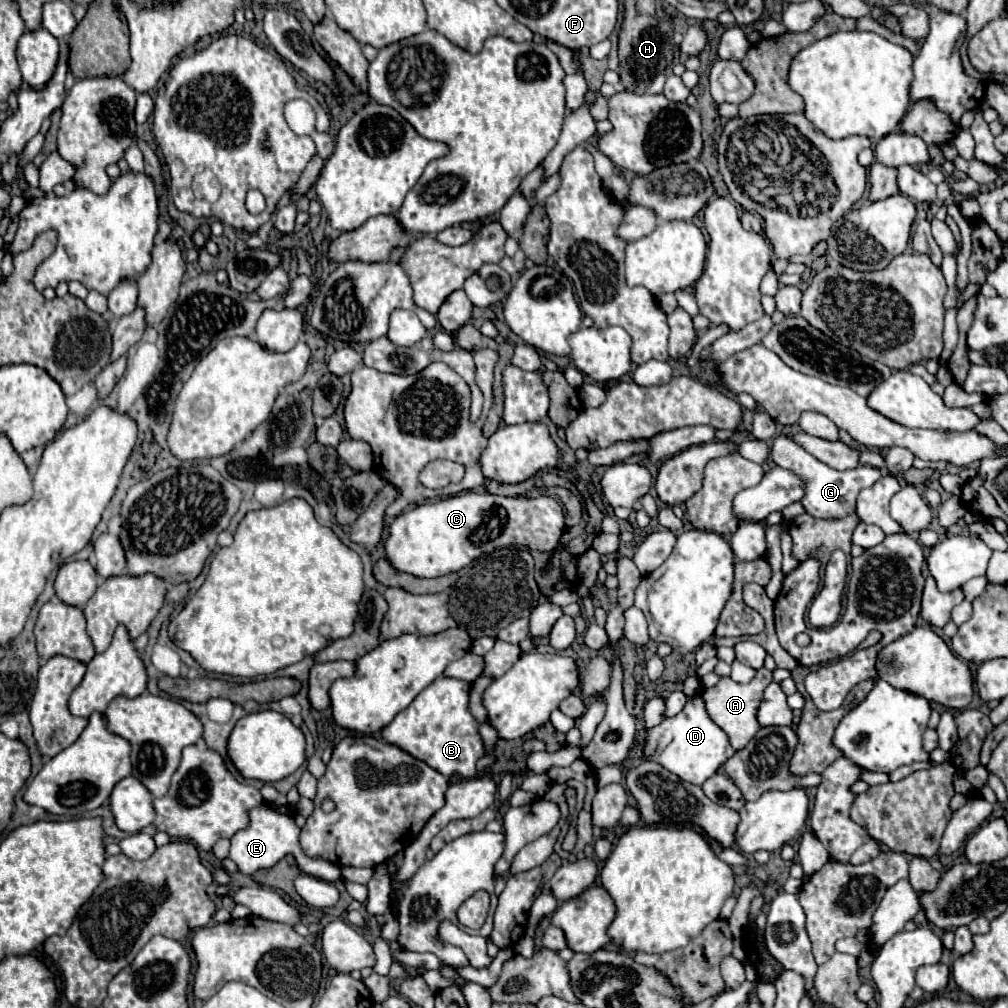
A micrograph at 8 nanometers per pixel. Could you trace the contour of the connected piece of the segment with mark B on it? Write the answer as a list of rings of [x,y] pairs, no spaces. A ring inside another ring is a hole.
[[[438,677],[422,693],[418,693],[416,699],[404,711],[400,711],[390,725],[384,727],[382,737],[412,757],[428,763],[444,777],[458,775],[462,779],[472,779],[476,775],[476,763],[484,755],[484,743],[478,731],[478,721],[468,711],[468,699],[468,681]]]

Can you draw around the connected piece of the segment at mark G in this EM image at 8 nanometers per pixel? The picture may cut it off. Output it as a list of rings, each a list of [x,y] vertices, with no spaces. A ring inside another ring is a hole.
[[[780,435],[774,439],[770,457],[776,465],[794,471],[796,475],[800,475],[806,481],[806,495],[802,497],[802,505],[806,507],[806,513],[810,513],[812,517],[818,517],[818,519],[832,519],[832,517],[840,519],[840,517],[846,517],[852,511],[856,511],[858,493],[864,487],[872,487],[882,475],[880,469],[870,467],[870,465],[860,465],[850,471],[830,469],[826,463],[822,463],[814,455],[810,455],[804,447],[796,445],[796,441],[792,441],[792,437],[788,437],[788,435]]]

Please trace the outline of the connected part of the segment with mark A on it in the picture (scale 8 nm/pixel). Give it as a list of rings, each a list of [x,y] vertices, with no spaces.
[[[762,667],[762,669],[756,671],[756,677],[750,683],[742,685],[742,683],[732,681],[730,677],[722,677],[714,687],[704,689],[702,697],[706,701],[706,709],[708,709],[710,717],[712,717],[712,721],[728,733],[730,743],[732,743],[732,747],[736,751],[742,749],[742,747],[746,747],[748,741],[758,733],[760,723],[756,721],[756,709],[760,707],[760,697],[762,697],[764,689],[770,683],[772,683],[772,671],[768,671],[768,669]]]

